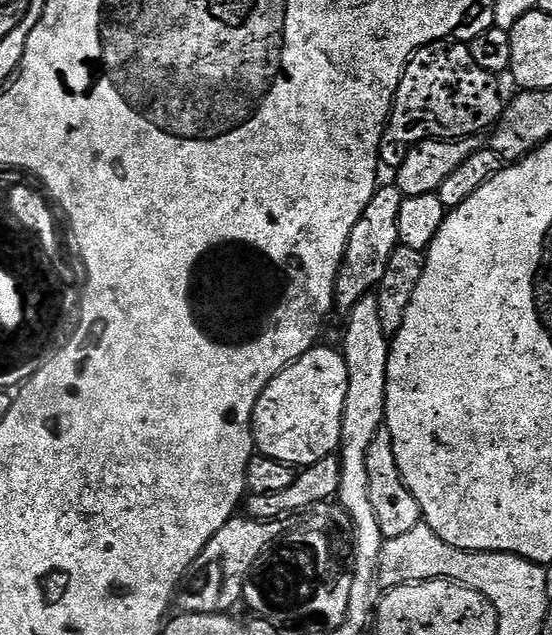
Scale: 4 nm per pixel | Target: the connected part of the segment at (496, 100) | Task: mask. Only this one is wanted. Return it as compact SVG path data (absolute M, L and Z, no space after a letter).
M454 40L435 41L432 45L426 45L424 49L418 49L407 62L407 67L403 71L402 77L399 78L399 86L395 92L395 102L391 105L391 115L387 118L387 128L383 131L383 138L379 144L379 160L384 166L389 167L388 170L394 171L399 168L399 164L405 159L407 150L413 148L419 141L454 141L461 137L469 137L472 135L482 134L484 131L490 130L495 122L499 120L499 116L503 114L505 97L499 94L499 85L496 74L489 71L481 71L481 67L477 67L477 63L473 63L473 55L469 55L467 45L456 43Z

